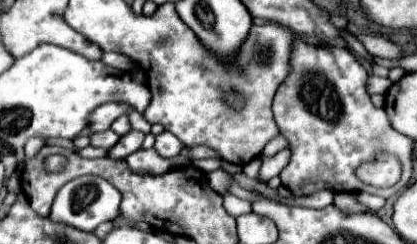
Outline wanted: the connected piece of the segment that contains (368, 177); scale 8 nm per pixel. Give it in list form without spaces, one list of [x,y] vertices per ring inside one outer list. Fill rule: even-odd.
[[[381,154],[378,155],[376,162],[362,164],[356,174],[366,184],[372,184],[372,186],[392,186],[400,179],[401,165],[396,157]]]

